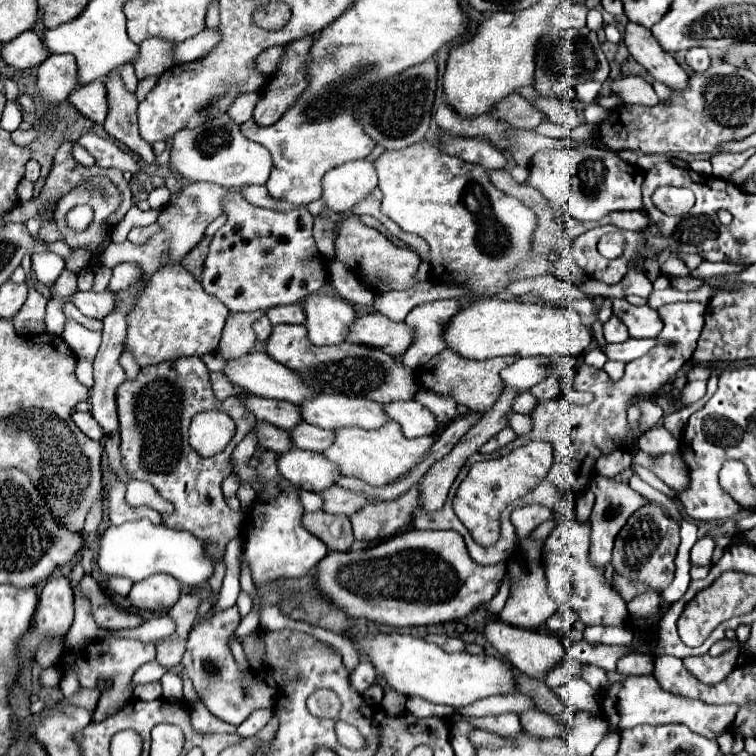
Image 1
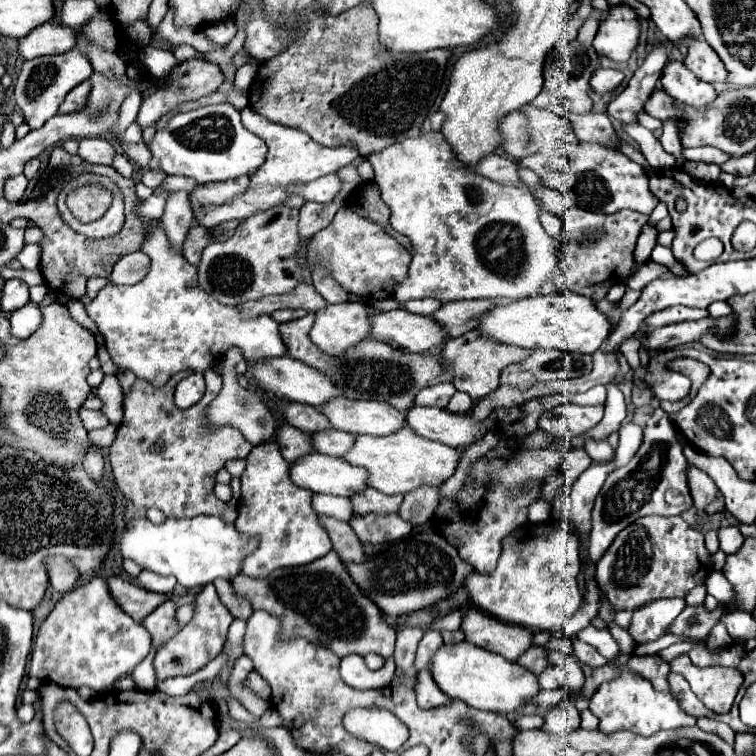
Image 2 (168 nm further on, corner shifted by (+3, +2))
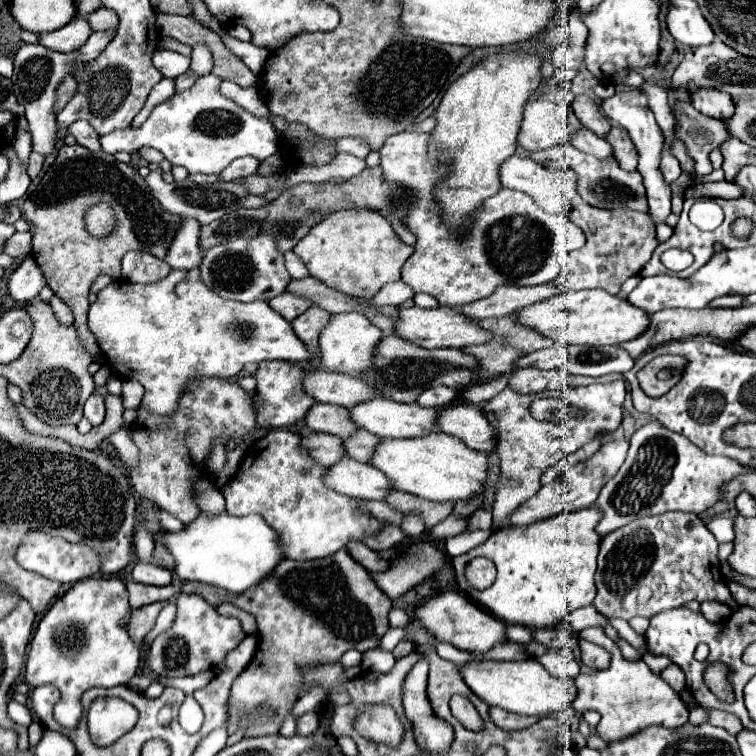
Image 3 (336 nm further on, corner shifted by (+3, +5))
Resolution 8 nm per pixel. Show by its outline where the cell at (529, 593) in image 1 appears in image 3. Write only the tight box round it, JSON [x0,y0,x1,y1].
[452,506,600,630]

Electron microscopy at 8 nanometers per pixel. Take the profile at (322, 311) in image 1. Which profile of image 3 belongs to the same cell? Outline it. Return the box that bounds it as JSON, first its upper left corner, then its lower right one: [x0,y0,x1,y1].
[320,312,382,374]

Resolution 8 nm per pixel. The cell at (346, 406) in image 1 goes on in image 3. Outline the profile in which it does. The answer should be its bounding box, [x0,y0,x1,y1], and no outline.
[350,398,438,438]

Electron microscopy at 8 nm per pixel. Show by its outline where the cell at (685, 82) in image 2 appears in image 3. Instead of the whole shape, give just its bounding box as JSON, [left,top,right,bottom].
[688,84,732,120]

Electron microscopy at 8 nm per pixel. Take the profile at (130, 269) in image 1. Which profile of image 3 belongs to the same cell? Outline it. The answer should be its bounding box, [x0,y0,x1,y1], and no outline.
[122,250,170,282]

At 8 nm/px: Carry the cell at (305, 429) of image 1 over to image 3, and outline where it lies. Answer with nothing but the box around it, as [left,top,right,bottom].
[342,428,380,462]

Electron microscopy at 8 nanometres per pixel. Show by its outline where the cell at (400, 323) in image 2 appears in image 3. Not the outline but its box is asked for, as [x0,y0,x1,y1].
[394,306,490,350]

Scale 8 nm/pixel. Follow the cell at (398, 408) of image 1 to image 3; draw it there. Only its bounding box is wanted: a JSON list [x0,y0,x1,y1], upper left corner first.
[436,404,498,452]

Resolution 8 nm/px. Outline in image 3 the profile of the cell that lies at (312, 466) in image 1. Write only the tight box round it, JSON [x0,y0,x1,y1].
[322,456,392,500]

